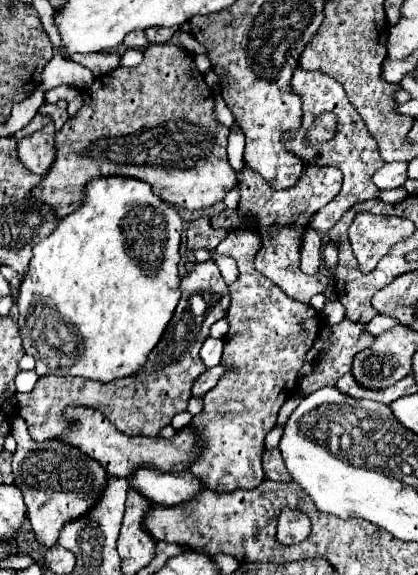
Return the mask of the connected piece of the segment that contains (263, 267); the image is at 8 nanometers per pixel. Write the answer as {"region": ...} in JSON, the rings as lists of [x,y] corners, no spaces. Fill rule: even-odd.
{"region":[[[308,164],[296,186],[276,192],[260,174],[244,168],[240,210],[256,218],[258,234],[262,236],[262,248],[256,254],[256,270],[280,286],[280,290],[292,300],[310,302],[314,294],[324,292],[328,286],[326,274],[308,276],[300,270],[300,242],[314,212],[328,204],[340,192],[340,186],[342,172],[338,168],[318,168],[316,164]]]}

